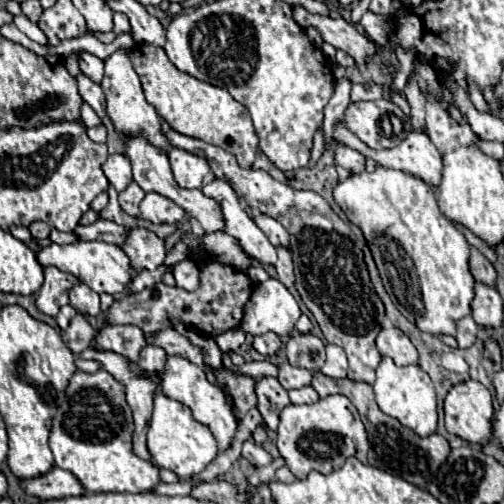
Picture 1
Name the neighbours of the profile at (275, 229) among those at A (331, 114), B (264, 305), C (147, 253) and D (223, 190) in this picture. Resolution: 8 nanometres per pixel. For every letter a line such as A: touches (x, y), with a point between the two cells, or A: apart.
A: apart
B: apart
C: apart
D: touches (262, 231)

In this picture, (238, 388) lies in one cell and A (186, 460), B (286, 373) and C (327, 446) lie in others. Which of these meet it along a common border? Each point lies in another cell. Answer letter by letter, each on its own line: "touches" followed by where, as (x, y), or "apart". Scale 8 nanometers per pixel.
A: apart
B: apart
C: apart

